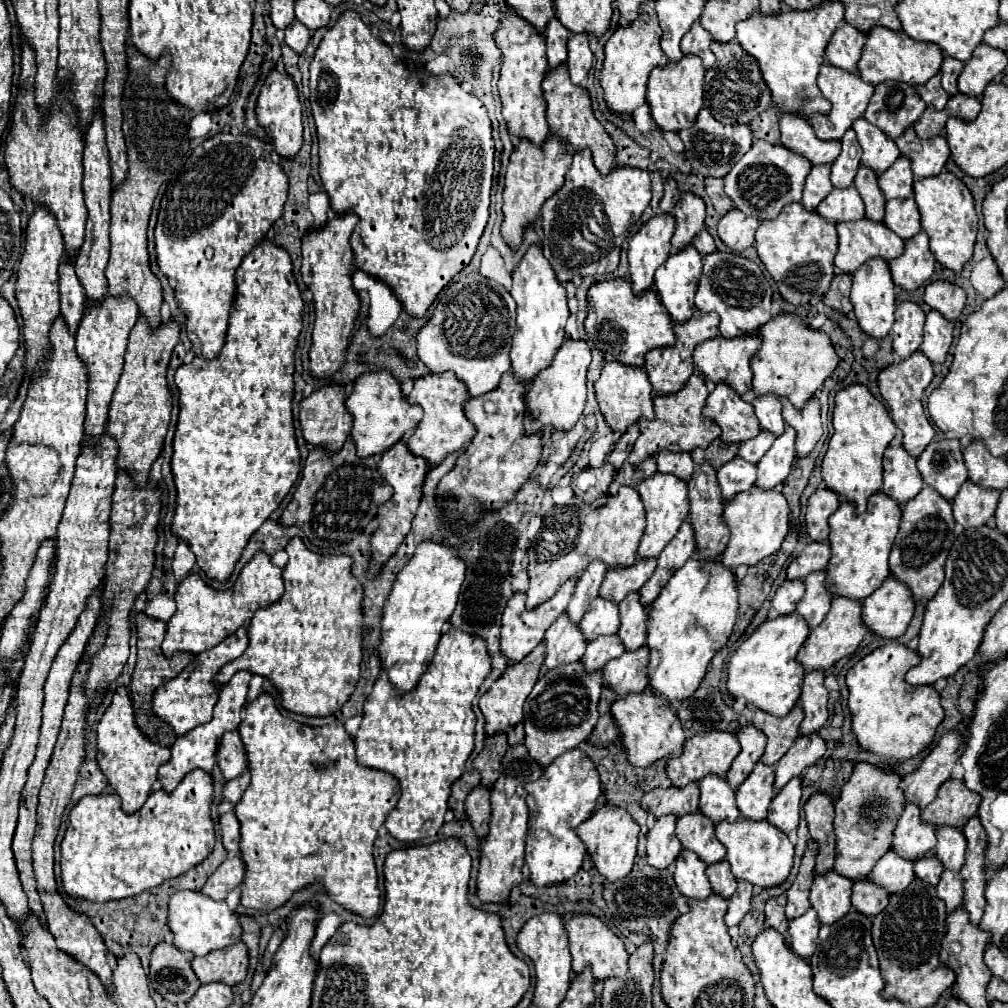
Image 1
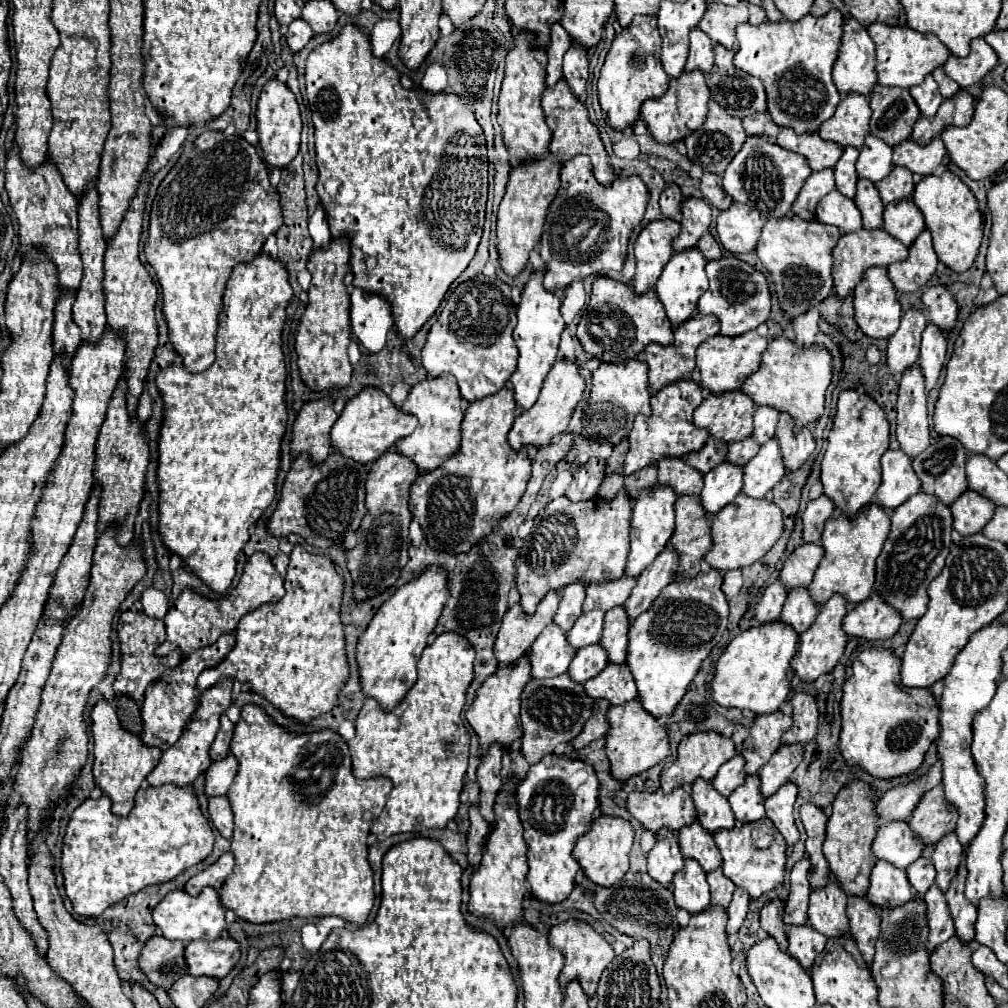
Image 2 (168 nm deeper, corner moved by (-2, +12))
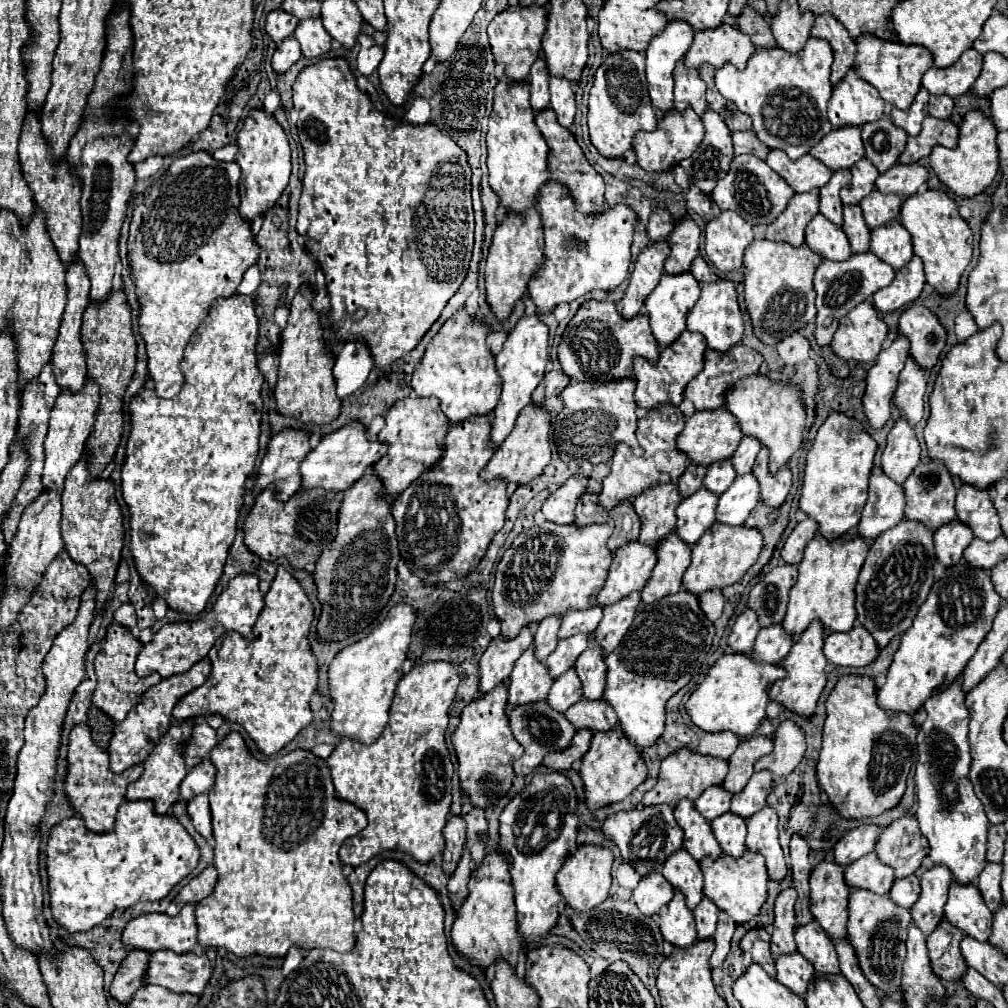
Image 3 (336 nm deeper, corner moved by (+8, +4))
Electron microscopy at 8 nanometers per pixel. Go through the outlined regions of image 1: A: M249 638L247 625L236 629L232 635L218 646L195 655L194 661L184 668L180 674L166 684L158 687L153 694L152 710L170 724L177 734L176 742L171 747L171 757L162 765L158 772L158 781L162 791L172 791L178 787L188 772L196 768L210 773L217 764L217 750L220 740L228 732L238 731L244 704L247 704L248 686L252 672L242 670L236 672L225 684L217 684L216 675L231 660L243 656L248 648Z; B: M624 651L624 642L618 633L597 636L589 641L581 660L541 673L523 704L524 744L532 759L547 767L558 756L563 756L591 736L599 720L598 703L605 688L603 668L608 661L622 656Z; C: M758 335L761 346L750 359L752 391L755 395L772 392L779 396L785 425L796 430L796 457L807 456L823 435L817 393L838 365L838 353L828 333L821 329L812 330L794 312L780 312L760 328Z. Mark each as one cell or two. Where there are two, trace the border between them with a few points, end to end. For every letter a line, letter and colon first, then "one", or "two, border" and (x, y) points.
A: two, border (220, 685), (212, 717), (177, 737)
B: two, border (581, 660), (589, 671), (598, 668), (602, 669)
C: two, border (816, 394), (798, 408), (785, 396), (779, 397)

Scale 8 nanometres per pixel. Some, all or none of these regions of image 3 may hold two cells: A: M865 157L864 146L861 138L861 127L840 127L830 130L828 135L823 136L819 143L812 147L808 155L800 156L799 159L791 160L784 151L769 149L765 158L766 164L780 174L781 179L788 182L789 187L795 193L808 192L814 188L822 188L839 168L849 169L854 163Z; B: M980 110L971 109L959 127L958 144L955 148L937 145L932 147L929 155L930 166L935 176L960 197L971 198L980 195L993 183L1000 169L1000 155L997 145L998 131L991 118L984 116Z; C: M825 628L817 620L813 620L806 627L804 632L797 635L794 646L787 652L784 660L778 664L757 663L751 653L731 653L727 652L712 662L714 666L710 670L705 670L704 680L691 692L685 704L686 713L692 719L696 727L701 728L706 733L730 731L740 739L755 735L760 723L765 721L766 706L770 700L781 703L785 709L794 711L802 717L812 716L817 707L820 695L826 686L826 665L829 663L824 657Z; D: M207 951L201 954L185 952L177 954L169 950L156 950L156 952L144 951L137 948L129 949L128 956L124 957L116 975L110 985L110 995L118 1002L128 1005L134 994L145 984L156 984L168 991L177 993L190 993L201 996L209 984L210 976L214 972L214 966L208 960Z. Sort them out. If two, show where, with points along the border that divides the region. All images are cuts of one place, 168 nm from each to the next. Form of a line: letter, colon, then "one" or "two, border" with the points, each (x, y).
A: two, border (809, 154), (821, 162), (833, 170)
B: one
C: two, border (781, 663), (786, 674), (769, 689), (769, 697), (771, 699)
D: two, border (152, 952), (148, 957), (147, 969), (144, 972), (145, 983)

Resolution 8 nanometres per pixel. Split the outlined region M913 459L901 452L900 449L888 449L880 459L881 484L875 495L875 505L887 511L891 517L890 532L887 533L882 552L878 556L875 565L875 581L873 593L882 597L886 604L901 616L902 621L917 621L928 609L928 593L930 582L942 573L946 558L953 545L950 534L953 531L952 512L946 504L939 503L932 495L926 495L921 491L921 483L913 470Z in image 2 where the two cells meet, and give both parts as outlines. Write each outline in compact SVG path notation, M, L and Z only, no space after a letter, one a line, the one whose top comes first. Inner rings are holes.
M888 449L880 459L881 484L875 495L875 505L891 513L906 500L921 492L921 483L913 470L913 459L900 449Z
M921 491L902 503L901 507L891 511L890 517L890 532L887 533L882 552L876 560L873 593L882 597L888 606L894 608L894 611L901 616L902 621L917 621L928 609L927 590L929 584L942 573L950 547L953 545L950 537L953 531L952 512L949 506L939 503L938 499L932 495L926 495Z

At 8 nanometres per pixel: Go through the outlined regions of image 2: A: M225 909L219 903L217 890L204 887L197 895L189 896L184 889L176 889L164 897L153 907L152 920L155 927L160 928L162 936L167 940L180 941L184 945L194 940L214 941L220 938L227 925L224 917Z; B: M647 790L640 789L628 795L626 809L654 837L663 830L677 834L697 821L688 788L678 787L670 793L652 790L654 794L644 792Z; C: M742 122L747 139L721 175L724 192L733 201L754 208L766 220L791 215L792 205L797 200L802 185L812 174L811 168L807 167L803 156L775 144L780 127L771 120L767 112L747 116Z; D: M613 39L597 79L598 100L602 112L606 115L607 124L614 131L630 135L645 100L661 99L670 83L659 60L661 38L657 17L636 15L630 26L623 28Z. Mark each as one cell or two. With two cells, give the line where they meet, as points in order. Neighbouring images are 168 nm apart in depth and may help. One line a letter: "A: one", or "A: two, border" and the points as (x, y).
A: one
B: one
C: two, border (747, 137), (759, 135), (774, 143)
D: one

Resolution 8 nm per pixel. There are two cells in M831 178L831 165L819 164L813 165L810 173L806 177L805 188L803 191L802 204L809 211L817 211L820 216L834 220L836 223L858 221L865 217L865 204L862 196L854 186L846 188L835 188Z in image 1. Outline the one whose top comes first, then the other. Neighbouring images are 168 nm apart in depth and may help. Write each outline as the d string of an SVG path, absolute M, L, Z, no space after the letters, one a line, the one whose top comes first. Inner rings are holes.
M813 165L810 173L806 177L805 188L803 191L802 204L809 211L816 211L816 207L828 196L835 186L831 178L831 165Z
M854 186L835 188L816 207L820 216L836 223L858 221L865 217L865 204Z

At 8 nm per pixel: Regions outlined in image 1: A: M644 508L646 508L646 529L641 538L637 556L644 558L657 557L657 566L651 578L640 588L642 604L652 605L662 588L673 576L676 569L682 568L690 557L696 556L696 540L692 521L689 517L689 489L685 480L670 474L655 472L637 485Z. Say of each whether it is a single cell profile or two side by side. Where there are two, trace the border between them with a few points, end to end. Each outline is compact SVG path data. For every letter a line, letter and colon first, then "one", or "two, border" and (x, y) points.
A: two, border (687, 519), (679, 526), (656, 556)

